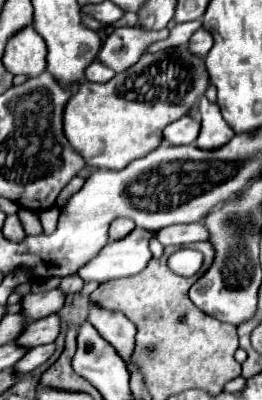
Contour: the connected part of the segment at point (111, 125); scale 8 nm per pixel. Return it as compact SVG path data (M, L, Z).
M183 47L169 49L169 57L167 51L143 55L133 67L129 67L125 73L115 75L111 81L103 85L89 81L79 85L77 93L69 99L65 107L63 115L65 137L69 139L73 149L83 155L89 167L119 171L127 167L127 163L131 163L133 159L141 159L143 155L159 147L163 143L163 127L167 127L169 123L173 123L183 115L189 115L189 111L197 107L199 99L205 95L207 87L209 87L209 75L203 59L199 59L199 55L183 51Z

